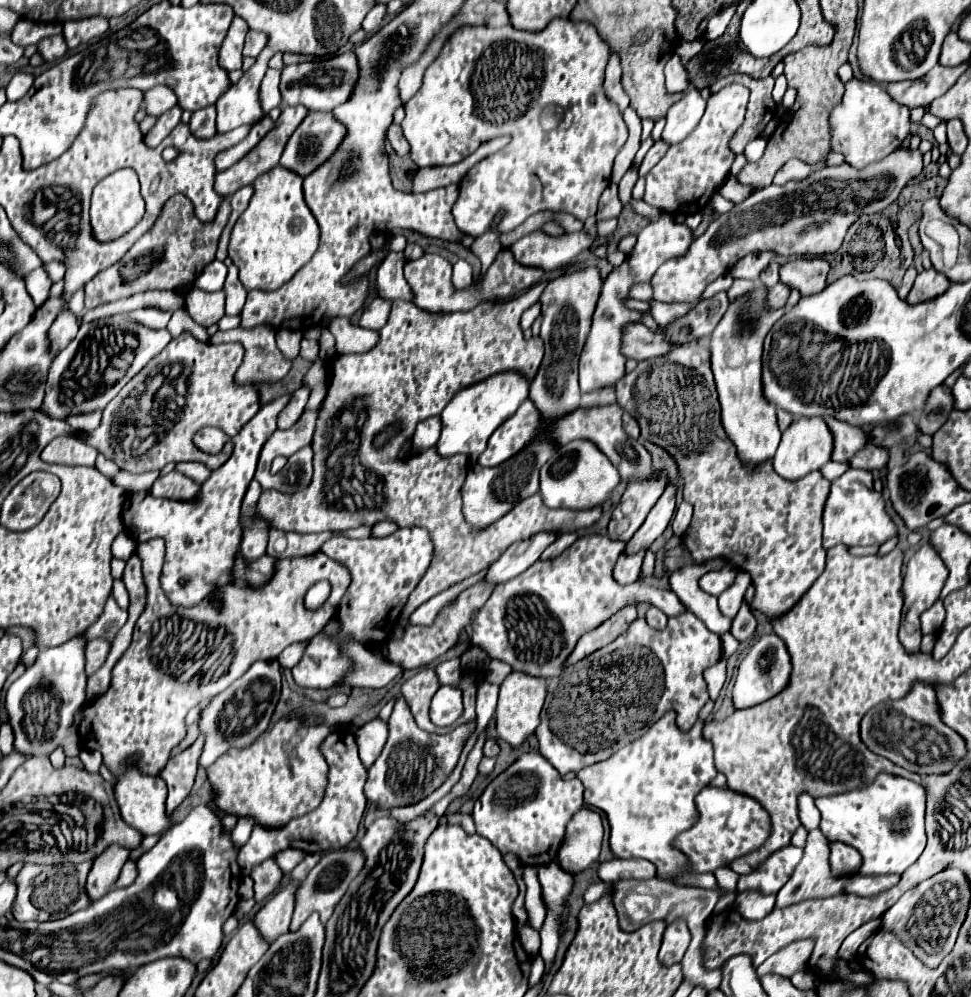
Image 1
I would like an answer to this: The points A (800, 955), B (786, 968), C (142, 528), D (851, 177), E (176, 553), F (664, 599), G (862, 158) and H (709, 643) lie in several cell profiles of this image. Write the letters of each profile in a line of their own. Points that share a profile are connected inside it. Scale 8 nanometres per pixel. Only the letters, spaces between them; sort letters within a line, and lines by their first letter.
A B
C E
D
F
G
H

